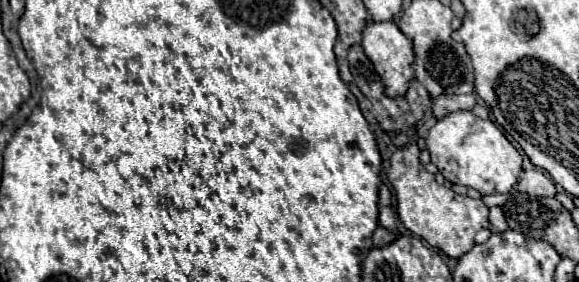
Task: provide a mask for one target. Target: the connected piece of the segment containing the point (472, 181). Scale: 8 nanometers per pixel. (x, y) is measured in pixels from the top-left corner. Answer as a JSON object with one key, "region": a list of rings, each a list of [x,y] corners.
{"region":[[[454,111],[440,119],[426,137],[432,163],[454,185],[474,187],[482,195],[508,193],[520,177],[522,157],[504,133],[490,121],[480,119],[472,111]]]}

